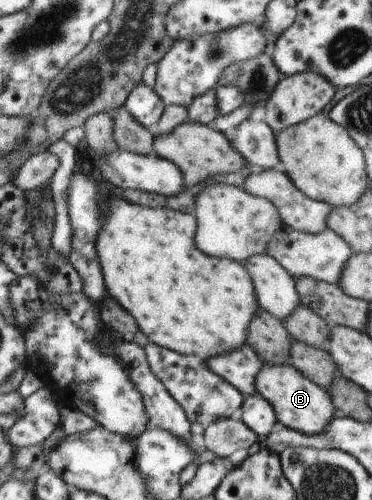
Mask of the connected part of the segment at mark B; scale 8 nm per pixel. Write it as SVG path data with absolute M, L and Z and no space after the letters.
M265 363L258 372L255 384L257 391L272 404L278 422L290 429L306 432L306 435L320 435L331 419L338 414L328 389L314 383L309 376L305 376L290 363Z

